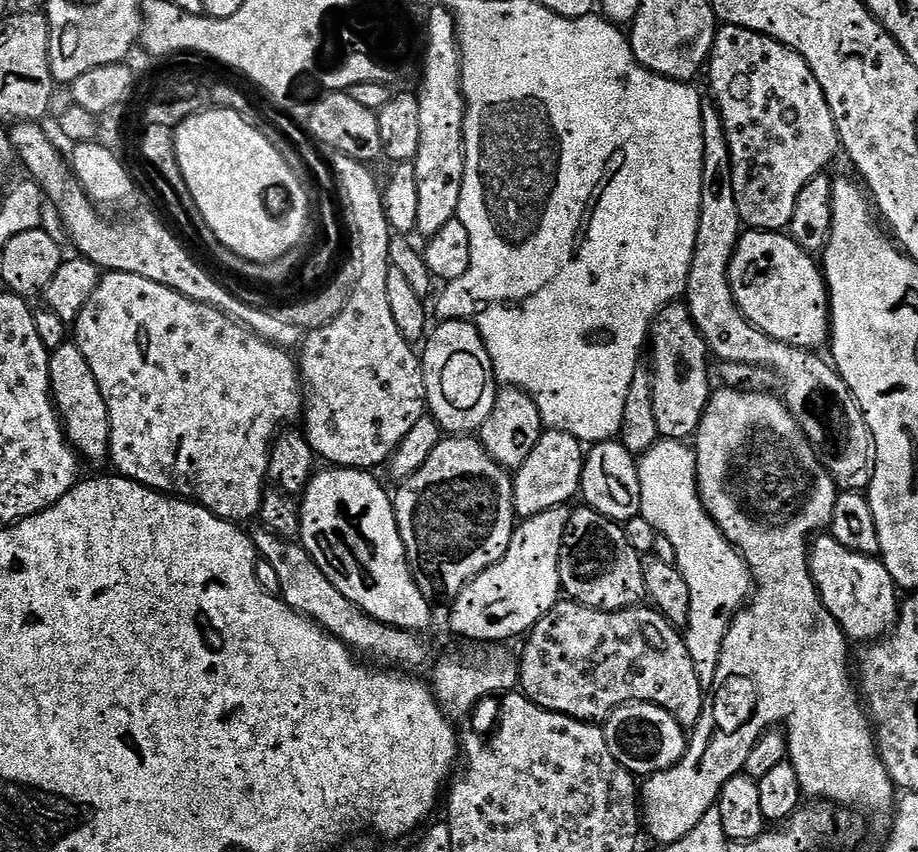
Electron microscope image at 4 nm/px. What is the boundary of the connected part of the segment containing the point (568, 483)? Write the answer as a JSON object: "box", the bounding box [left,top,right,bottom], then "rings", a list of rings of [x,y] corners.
{"box":[512,428,585,521],"rings":[[[553,428],[541,432],[538,446],[530,450],[526,462],[522,462],[522,466],[514,472],[512,485],[517,517],[521,521],[529,520],[531,516],[542,514],[551,508],[567,505],[567,500],[577,499],[585,455],[585,445],[574,438],[574,434],[566,434]]]}

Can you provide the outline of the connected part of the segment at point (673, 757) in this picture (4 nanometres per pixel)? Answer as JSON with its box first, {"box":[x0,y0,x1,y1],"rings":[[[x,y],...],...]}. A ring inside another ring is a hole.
{"box":[603,702,686,778],"rings":[[[633,702],[615,708],[603,721],[606,746],[610,746],[610,754],[627,772],[640,778],[653,776],[667,768],[673,768],[684,757],[686,747],[686,730],[664,708],[657,704]]]}

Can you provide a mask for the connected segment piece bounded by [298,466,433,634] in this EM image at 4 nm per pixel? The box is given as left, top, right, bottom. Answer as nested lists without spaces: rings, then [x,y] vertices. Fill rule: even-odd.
[[[325,467],[313,475],[300,500],[300,534],[299,543],[318,562],[322,574],[338,586],[354,606],[378,622],[401,628],[407,632],[423,633],[423,628],[432,624],[433,605],[418,590],[408,565],[408,555],[396,525],[396,512],[392,509],[393,497],[387,492],[373,473],[358,468]]]

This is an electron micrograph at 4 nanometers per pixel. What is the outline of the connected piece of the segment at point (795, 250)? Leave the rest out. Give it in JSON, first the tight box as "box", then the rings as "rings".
{"box":[728,230,830,350],"rings":[[[748,230],[743,233],[734,250],[734,258],[728,267],[728,281],[740,312],[752,321],[759,332],[795,348],[820,350],[830,340],[830,309],[828,306],[828,285],[824,283],[821,265],[816,264],[811,255],[803,252],[793,242],[791,235],[783,231],[757,232]]]}

